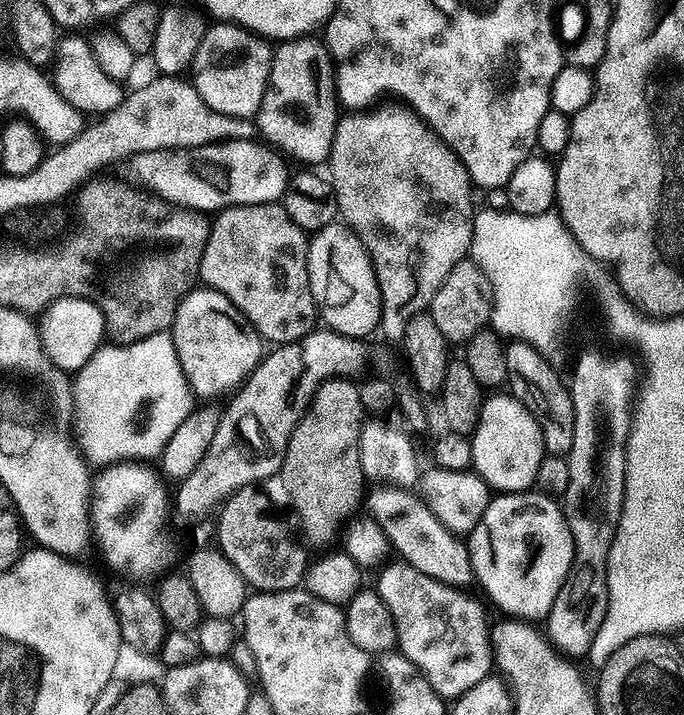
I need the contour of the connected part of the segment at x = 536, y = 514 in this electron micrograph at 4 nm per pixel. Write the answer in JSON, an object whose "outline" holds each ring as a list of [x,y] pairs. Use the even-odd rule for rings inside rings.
{"outline":[[[529,490],[526,492],[505,492],[496,494],[489,499],[486,506],[486,514],[482,514],[482,518],[478,522],[478,526],[474,526],[474,530],[467,537],[468,553],[472,559],[472,575],[484,587],[484,592],[505,612],[505,617],[515,618],[520,622],[540,622],[547,617],[548,612],[554,606],[554,598],[558,598],[558,590],[562,590],[562,582],[566,582],[568,571],[572,565],[574,558],[574,538],[570,534],[570,526],[566,526],[566,518],[564,517],[563,507],[553,497],[545,496],[539,490]]]}

